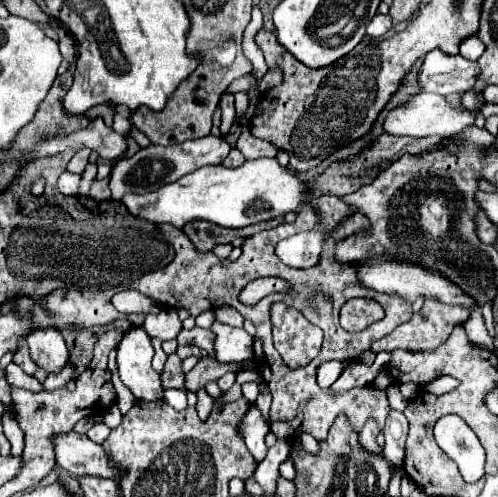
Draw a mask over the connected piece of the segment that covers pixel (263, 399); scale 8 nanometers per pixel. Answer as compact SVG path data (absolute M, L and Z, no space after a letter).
M260 385L260 395L258 395L258 399L256 399L256 407L260 409L262 417L264 417L268 423L272 423L272 421L270 421L270 417L268 417L270 403L272 403L272 399L270 399L270 393L264 393L264 385Z

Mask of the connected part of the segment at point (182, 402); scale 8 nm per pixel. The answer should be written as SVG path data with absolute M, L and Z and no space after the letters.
M166 389L164 391L166 403L170 403L174 409L184 409L186 407L186 391L180 389Z

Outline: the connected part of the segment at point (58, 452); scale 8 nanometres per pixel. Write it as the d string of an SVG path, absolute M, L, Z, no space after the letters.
M74 431L56 433L52 443L54 443L56 463L74 477L98 475L110 479L114 475L120 475L120 469L104 453L102 445L92 443L86 435Z

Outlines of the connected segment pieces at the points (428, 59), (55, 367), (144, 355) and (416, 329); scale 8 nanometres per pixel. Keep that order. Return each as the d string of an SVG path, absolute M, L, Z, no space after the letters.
M432 49L430 53L426 53L418 71L418 85L422 91L448 95L470 89L476 81L476 75L480 75L476 61Z
M56 327L46 329L34 329L28 333L26 343L30 347L32 359L42 367L46 373L60 371L60 367L68 361L68 347L62 337L62 333Z
M132 327L126 331L118 345L116 367L120 381L132 391L138 401L162 399L160 373L152 369L154 347L144 327Z
M424 301L422 309L418 313L414 313L408 323L402 323L390 335L386 335L378 343L374 343L372 351L378 353L382 347L388 347L388 351L394 351L398 347L408 349L408 351L434 351L450 337L454 325L464 323L466 319L468 319L468 311L464 311L462 307L450 307L450 305L442 305L436 301Z

